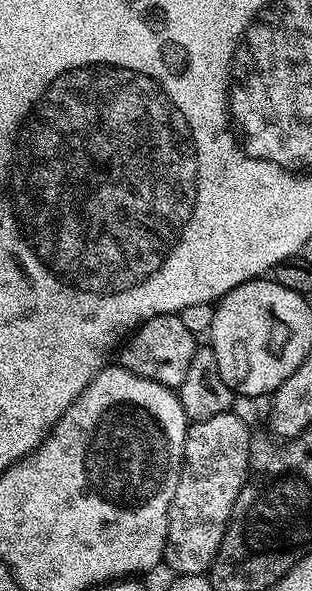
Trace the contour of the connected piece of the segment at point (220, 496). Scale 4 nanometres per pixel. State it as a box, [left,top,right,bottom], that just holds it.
[165,411,252,575]

